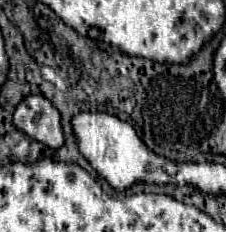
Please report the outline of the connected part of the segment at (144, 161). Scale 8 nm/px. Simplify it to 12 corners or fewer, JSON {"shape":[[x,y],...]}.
{"shape":[[79,112],[79,150],[115,192],[171,184],[131,124]]}

